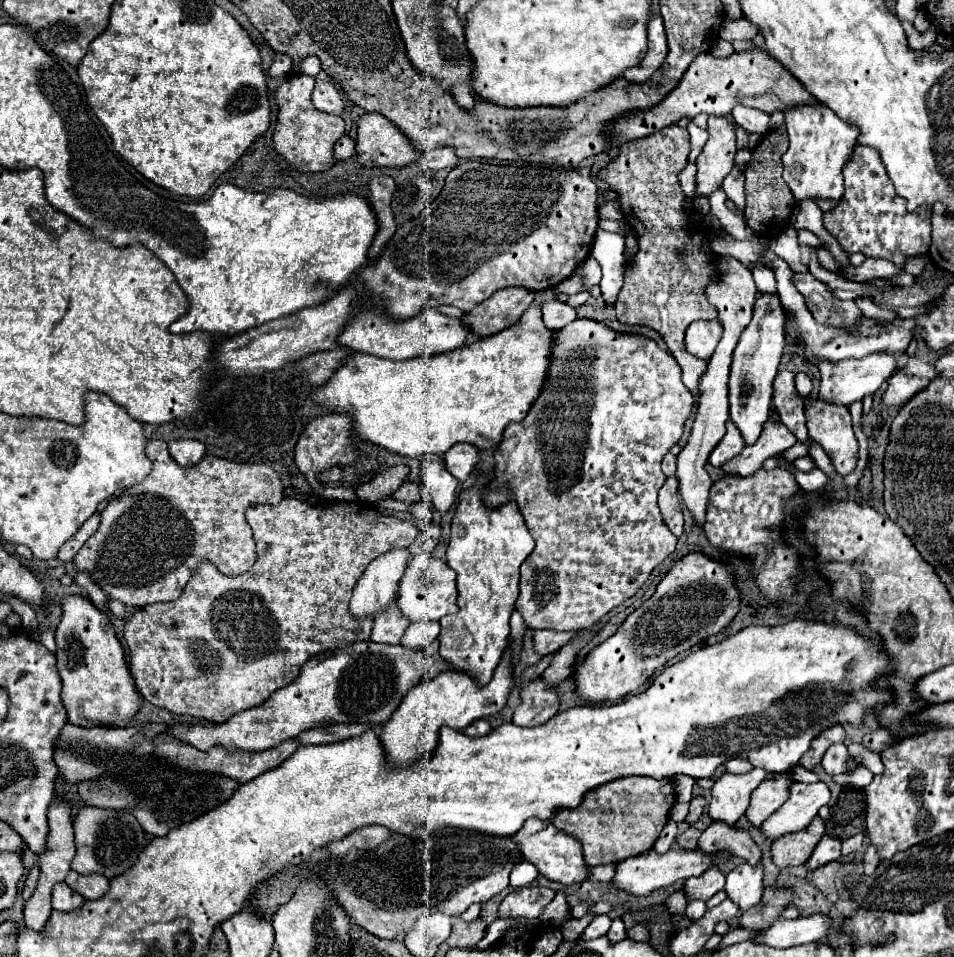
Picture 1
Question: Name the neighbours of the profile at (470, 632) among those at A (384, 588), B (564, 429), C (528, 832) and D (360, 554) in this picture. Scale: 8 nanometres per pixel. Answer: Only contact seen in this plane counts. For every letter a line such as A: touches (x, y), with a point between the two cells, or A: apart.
A: apart
B: touches (524, 526)
C: apart
D: apart

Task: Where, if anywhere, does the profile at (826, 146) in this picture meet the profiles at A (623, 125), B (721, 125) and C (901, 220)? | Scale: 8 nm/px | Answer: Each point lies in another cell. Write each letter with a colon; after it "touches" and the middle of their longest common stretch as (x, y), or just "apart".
A: touches (799, 106)
B: apart
C: touches (843, 176)

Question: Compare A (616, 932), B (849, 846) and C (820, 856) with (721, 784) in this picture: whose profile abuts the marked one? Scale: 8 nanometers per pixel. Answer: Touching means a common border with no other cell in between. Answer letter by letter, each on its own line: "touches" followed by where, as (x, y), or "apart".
A: apart
B: apart
C: apart

